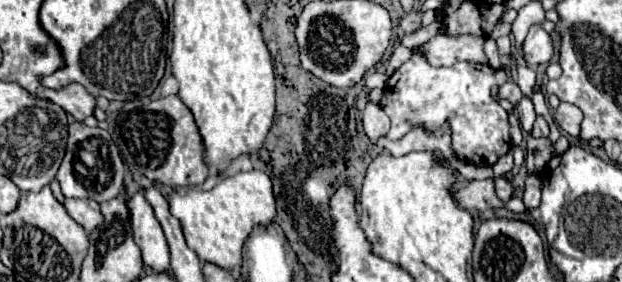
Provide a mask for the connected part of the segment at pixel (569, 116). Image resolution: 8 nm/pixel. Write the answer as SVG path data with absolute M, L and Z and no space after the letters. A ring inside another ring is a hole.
M560 102L560 106L554 112L554 120L558 122L558 126L566 134L578 138L578 134L580 134L580 122L582 122L582 112L580 112L578 106L568 104L568 102Z

